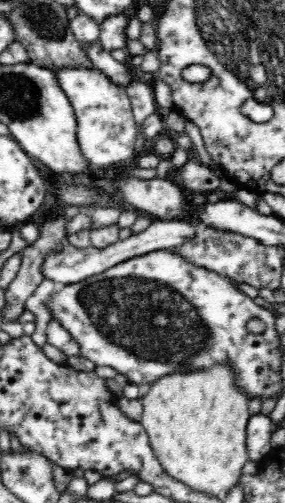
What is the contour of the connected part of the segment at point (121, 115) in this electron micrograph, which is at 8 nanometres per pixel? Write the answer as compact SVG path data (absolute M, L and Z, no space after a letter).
M97 67L61 68L55 75L72 104L77 121L77 140L83 158L95 166L107 166L133 158L138 128L125 87L111 81Z

